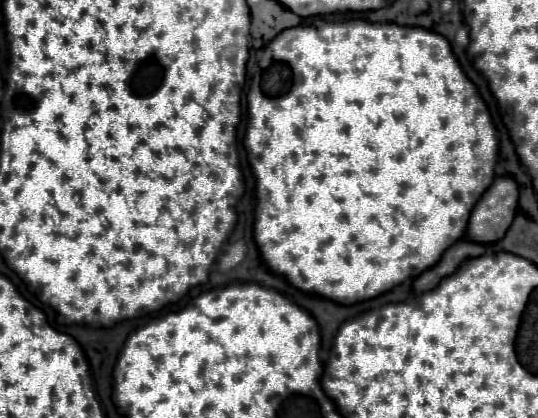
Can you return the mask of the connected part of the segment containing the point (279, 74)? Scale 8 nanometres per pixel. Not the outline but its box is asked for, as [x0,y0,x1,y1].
[235,20,499,304]

